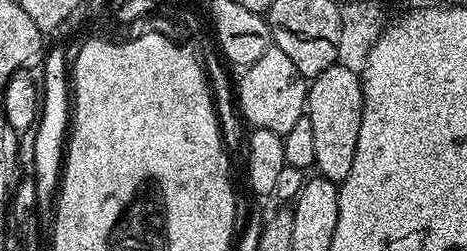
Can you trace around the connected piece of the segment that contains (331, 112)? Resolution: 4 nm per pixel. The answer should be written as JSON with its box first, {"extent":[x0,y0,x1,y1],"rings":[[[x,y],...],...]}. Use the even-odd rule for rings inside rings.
{"extent":[305,63,363,183],"rings":[[[344,63],[329,66],[310,82],[307,90],[305,116],[313,123],[313,140],[317,159],[314,168],[318,176],[342,183],[353,168],[353,155],[357,155],[357,135],[361,135],[363,114],[363,79]]]}

